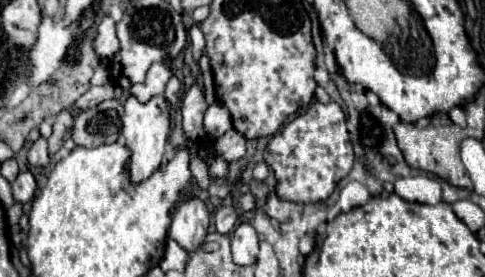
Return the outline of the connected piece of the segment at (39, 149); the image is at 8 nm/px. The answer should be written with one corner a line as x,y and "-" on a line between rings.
38,138
38,140
30,146
30,150
28,150
28,162
30,162
32,166
40,166
40,168
48,166
50,158
48,158
48,150
46,150
46,140
44,140
44,138

